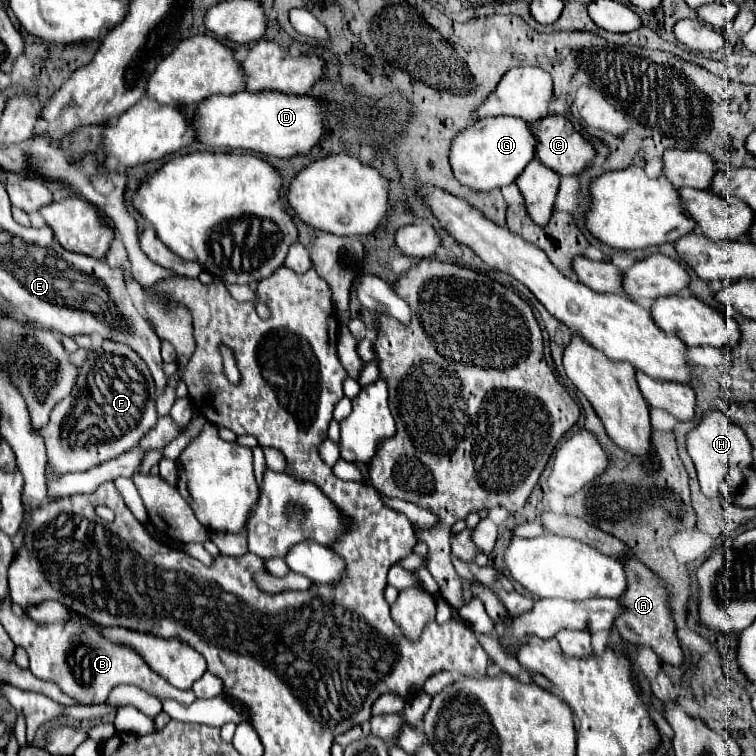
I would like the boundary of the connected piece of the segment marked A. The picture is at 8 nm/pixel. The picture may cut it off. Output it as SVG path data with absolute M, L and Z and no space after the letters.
M627 556L621 560L627 576L627 590L621 596L621 606L623 612L615 618L613 626L619 630L623 640L637 644L637 646L649 646L655 650L655 654L671 666L679 666L683 662L683 650L679 646L677 634L675 634L675 624L669 614L669 606L665 606L665 590L661 590L661 580L653 578L637 558Z

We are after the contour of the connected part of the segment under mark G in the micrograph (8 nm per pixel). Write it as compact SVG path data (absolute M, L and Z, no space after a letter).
M497 116L497 118L485 118L477 120L465 130L461 130L453 140L449 148L449 164L455 174L455 178L479 192L503 188L511 182L515 182L517 174L533 160L533 134L529 134L529 126L525 120L509 118L509 116Z

